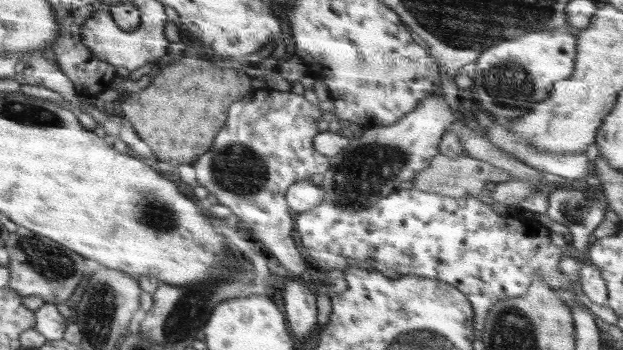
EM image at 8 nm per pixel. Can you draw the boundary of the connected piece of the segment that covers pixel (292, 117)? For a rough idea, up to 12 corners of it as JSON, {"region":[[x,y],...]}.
{"region":[[253,89],[191,165],[302,283],[287,189],[323,175],[321,109]]}

